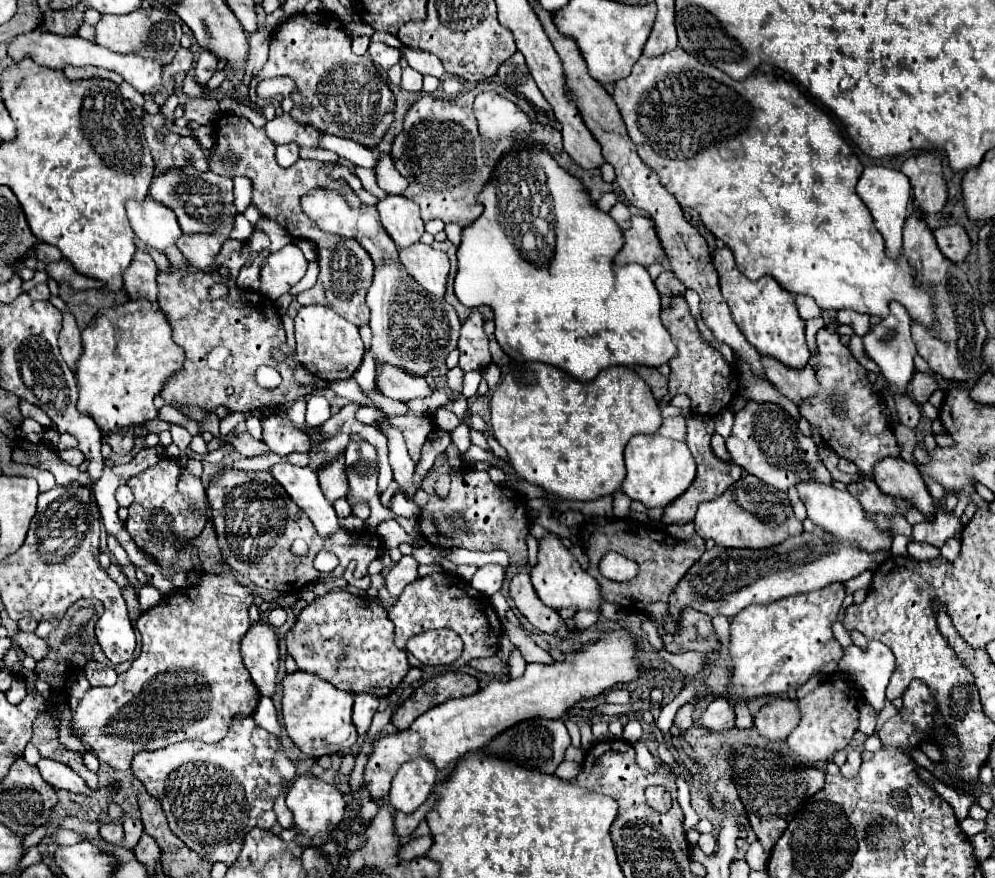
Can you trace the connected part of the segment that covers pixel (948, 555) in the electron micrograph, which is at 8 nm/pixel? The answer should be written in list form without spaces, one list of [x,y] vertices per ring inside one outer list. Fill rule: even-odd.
[[[950,538],[950,540],[942,546],[940,556],[942,556],[944,560],[948,560],[948,562],[956,560],[956,556],[958,556],[958,542],[956,542],[956,538]]]

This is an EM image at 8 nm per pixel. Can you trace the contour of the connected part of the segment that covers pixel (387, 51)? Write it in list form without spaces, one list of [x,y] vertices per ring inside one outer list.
[[[372,42],[368,52],[370,52],[372,62],[380,64],[382,68],[392,68],[394,64],[400,62],[400,50],[398,48],[390,48],[386,44],[380,44],[380,42]]]

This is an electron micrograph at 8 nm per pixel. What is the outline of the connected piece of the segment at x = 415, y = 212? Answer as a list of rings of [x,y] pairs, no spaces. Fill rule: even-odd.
[[[386,196],[376,204],[380,220],[388,236],[398,248],[406,248],[420,240],[424,234],[424,222],[420,218],[420,208],[414,200],[406,196]]]

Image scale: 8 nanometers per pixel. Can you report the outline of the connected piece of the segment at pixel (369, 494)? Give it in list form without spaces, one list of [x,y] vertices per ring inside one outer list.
[[[350,442],[346,452],[346,474],[348,474],[348,484],[350,484],[350,502],[366,502],[372,510],[372,516],[368,518],[370,524],[378,524],[382,520],[394,518],[390,510],[386,510],[380,504],[378,498],[378,468],[376,468],[376,450],[368,442]]]

